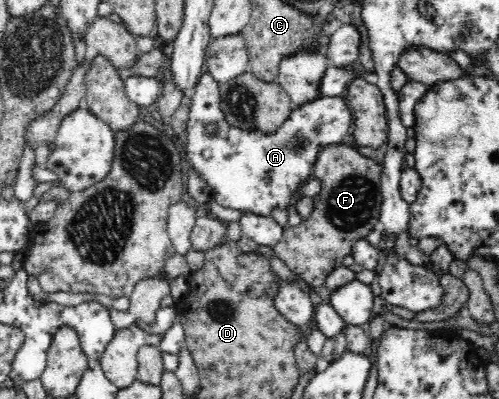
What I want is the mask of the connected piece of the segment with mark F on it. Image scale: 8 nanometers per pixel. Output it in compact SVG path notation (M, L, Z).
M348 142L328 145L317 157L317 163L313 167L312 177L321 179L323 190L314 197L315 207L313 213L302 222L293 227L285 228L281 241L270 247L271 257L283 261L287 269L297 275L311 288L323 286L329 274L342 265L342 259L350 254L353 241L361 237L365 238L373 229L380 216L382 167L378 162L360 154Z

